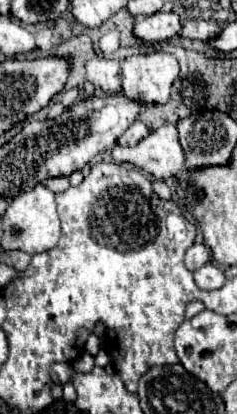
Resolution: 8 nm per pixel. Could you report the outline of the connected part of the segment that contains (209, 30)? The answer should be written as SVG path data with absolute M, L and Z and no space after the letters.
M185 21L181 35L189 39L199 39L199 41L213 41L221 31L221 25L215 21Z

